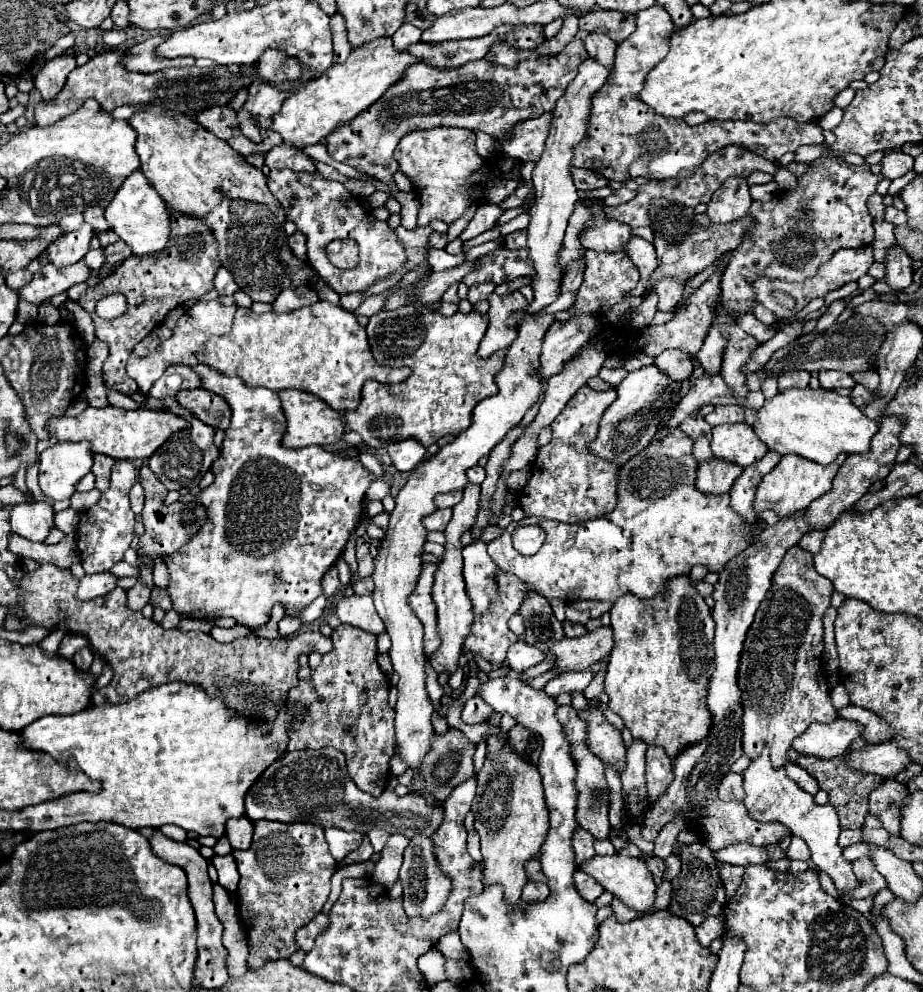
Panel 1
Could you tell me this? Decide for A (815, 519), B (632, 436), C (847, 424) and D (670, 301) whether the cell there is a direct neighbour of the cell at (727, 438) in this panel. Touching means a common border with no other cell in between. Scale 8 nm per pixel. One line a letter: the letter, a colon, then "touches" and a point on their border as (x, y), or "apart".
A: apart
B: apart
C: touches (760, 438)
D: apart

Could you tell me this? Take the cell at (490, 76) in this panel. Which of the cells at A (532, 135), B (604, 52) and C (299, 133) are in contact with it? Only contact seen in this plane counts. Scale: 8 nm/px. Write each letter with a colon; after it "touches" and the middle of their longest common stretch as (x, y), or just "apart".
A: touches (510, 131)
B: touches (585, 48)
C: touches (373, 103)

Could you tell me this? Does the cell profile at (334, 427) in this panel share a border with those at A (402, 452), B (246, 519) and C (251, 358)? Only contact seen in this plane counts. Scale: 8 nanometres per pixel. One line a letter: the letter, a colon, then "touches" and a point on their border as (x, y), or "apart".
A: apart
B: touches (286, 428)
C: touches (316, 395)

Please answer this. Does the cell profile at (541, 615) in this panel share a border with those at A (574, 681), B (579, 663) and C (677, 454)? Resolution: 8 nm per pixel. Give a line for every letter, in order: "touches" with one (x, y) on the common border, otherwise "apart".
A: apart
B: touches (556, 642)
C: touches (540, 594)

